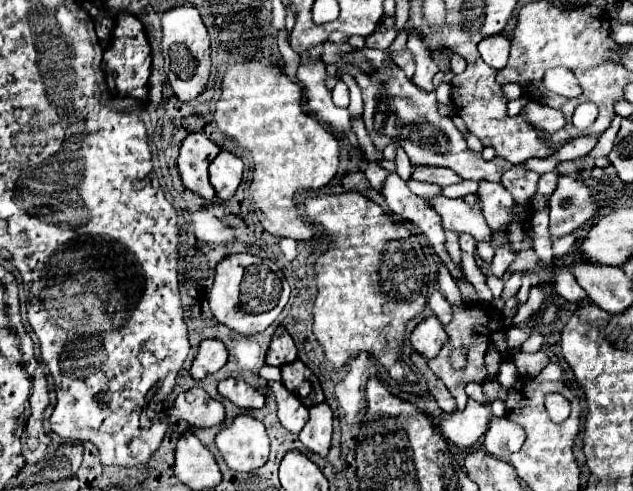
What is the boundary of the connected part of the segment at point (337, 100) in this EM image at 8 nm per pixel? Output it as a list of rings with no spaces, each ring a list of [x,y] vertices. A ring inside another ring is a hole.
[[[338,80],[336,88],[332,90],[332,100],[334,100],[334,104],[336,104],[336,106],[340,106],[340,108],[346,108],[346,106],[348,106],[348,102],[350,102],[348,86],[346,86],[342,80]]]

